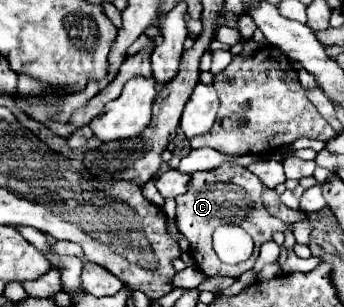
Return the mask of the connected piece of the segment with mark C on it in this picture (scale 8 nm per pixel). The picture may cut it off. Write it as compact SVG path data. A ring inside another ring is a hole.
M222 163L216 169L210 171L196 171L190 175L188 181L188 191L180 197L176 197L176 227L178 231L188 239L190 243L190 257L194 261L194 265L198 269L204 271L204 275L228 275L238 279L244 271L254 267L254 261L260 253L262 243L270 241L274 237L276 231L292 231L292 223L286 223L274 215L268 213L268 209L262 203L262 193L264 193L264 185L260 185L260 179L256 175L252 175L248 169L240 167L240 165L230 165L230 163ZM230 189L242 189L242 201L232 203L232 201L224 201L228 199L226 193L230 193ZM218 225L240 225L244 231L248 231L248 235L254 239L254 255L240 263L240 265L226 265L222 263L214 249L212 249L212 231Z

